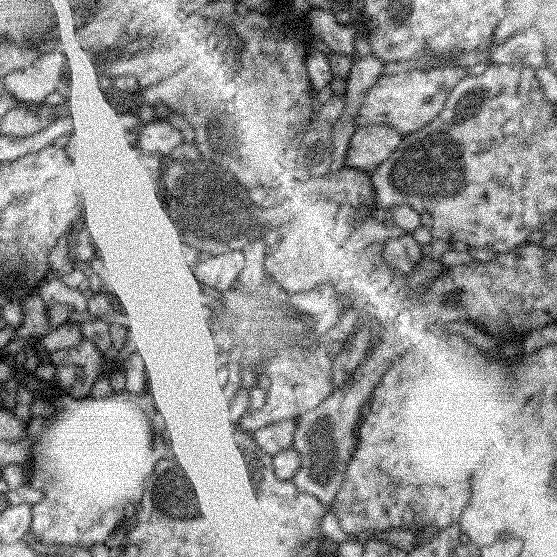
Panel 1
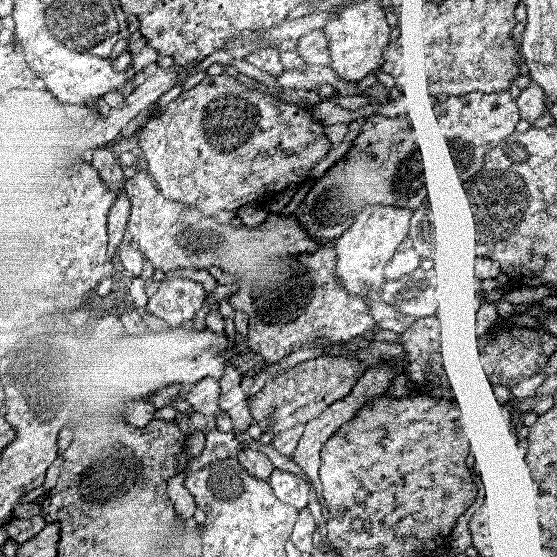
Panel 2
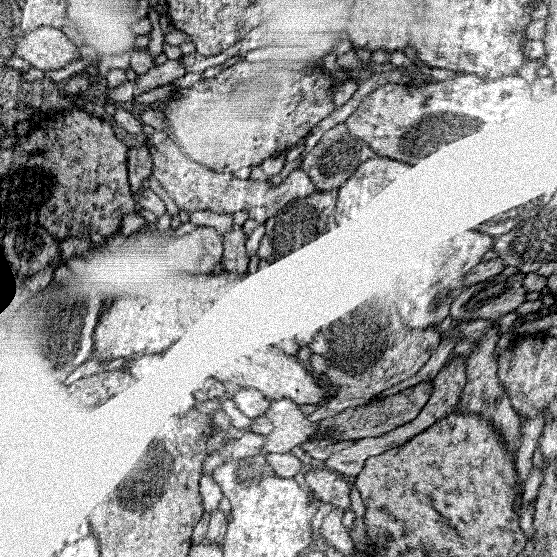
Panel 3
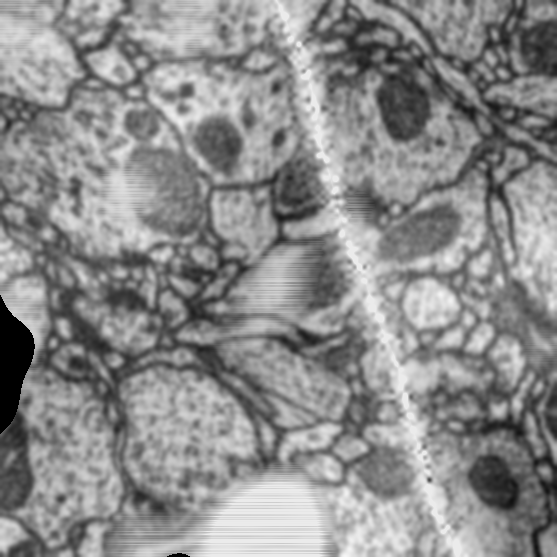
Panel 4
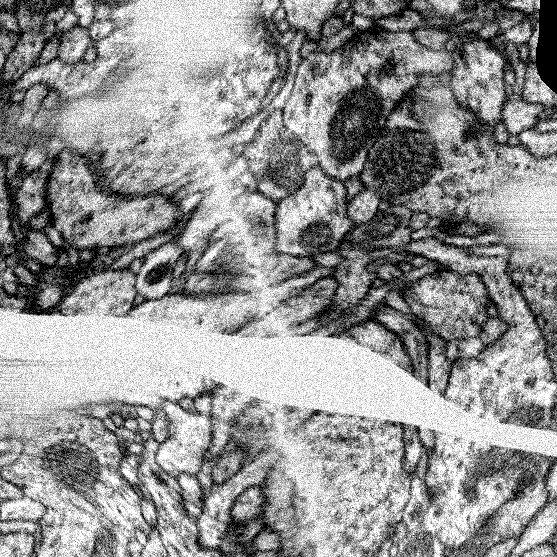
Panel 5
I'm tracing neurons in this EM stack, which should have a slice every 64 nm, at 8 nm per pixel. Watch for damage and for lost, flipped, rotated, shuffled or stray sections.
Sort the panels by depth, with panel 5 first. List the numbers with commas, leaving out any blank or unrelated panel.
5, 3, 2, 4, 1

